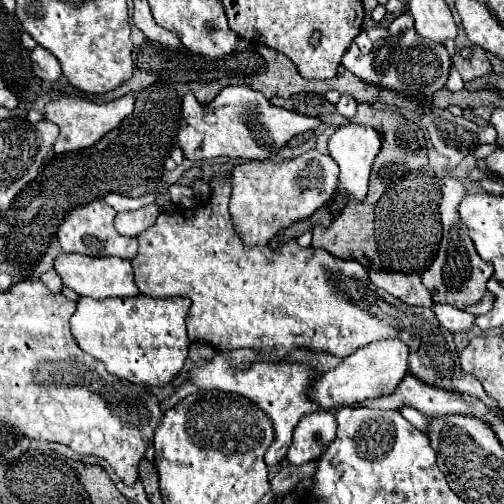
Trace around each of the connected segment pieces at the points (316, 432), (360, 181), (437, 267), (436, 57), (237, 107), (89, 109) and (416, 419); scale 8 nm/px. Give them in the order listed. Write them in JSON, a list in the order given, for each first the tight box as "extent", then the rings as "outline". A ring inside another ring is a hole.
[{"extent":[286,412,336,464],"outline":[[[314,412],[294,428],[292,446],[286,454],[290,464],[306,464],[324,454],[324,448],[336,438],[336,418],[328,412]]]},{"extent":[328,124,382,200],"outline":[[[346,124],[346,126],[340,126],[330,136],[328,148],[330,148],[330,156],[340,166],[340,184],[342,184],[342,188],[350,196],[354,196],[356,200],[364,200],[364,196],[368,192],[368,178],[370,178],[372,162],[374,162],[376,154],[382,148],[382,140],[380,140],[380,134],[376,132],[376,128],[362,126],[362,124]]]},{"extent":[422,198,492,308],"outline":[[[444,198],[440,204],[440,222],[442,222],[442,242],[438,256],[434,258],[432,266],[422,274],[424,286],[430,290],[434,302],[448,302],[456,308],[464,308],[466,304],[476,304],[486,294],[486,282],[492,276],[492,264],[484,262],[474,244],[472,238],[466,234],[464,224],[458,220],[458,206],[460,202],[454,202],[450,198]],[[448,216],[448,218],[444,218]]]},{"extent":[360,12,450,100],"outline":[[[402,12],[388,26],[388,32],[374,42],[370,52],[366,54],[360,52],[360,70],[366,72],[366,74],[360,74],[360,78],[366,78],[366,82],[370,84],[412,94],[424,100],[446,84],[448,70],[450,70],[450,56],[442,44],[422,40],[414,32],[412,16],[408,12]]]},{"extent":[178,86,320,162],"outline":[[[230,86],[230,92],[228,90],[220,92],[220,96],[210,106],[200,106],[194,95],[187,94],[182,98],[181,114],[182,124],[178,130],[178,144],[188,160],[228,156],[264,162],[270,160],[272,156],[280,156],[280,152],[294,136],[306,130],[316,130],[320,126],[318,116],[306,116],[290,112],[286,108],[272,106],[264,98],[264,94],[244,86]]]},{"extent":[46,94,136,154],"outline":[[[126,94],[106,104],[94,104],[84,98],[74,98],[74,96],[50,100],[46,104],[46,120],[52,120],[60,128],[60,136],[54,144],[54,152],[64,154],[64,152],[74,152],[80,148],[88,148],[90,144],[96,144],[102,136],[106,136],[112,128],[118,128],[122,120],[134,112],[134,102],[136,102],[134,94]]]},{"extent":[401,407,428,433],"outline":[[[405,407],[401,410],[401,414],[406,418],[415,428],[426,433],[428,430],[428,421],[423,414],[410,407]]]}]

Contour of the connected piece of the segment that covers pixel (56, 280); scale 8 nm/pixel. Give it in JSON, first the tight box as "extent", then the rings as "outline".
{"extent":[40,270,62,292],"outline":[[[54,270],[44,272],[44,274],[40,276],[40,280],[42,280],[52,292],[60,292],[60,288],[62,288],[62,280],[60,280],[60,276],[58,276]]]}

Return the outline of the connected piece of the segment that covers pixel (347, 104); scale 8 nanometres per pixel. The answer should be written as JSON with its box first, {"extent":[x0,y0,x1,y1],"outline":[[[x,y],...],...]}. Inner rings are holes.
{"extent":[336,94,358,118],"outline":[[[344,94],[344,96],[338,100],[338,104],[336,104],[336,112],[342,114],[344,118],[352,118],[352,116],[356,114],[356,104],[358,104],[358,102],[356,102],[352,96]]]}

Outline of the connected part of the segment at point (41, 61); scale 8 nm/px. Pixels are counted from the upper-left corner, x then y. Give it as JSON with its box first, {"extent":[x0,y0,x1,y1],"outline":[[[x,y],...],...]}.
{"extent":[30,46,62,82],"outline":[[[36,46],[30,54],[32,58],[32,68],[34,68],[34,74],[40,76],[42,80],[50,80],[50,82],[56,82],[60,76],[62,76],[62,68],[60,68],[60,62],[56,60],[56,56],[52,56],[50,52],[44,52],[44,48]]]}

